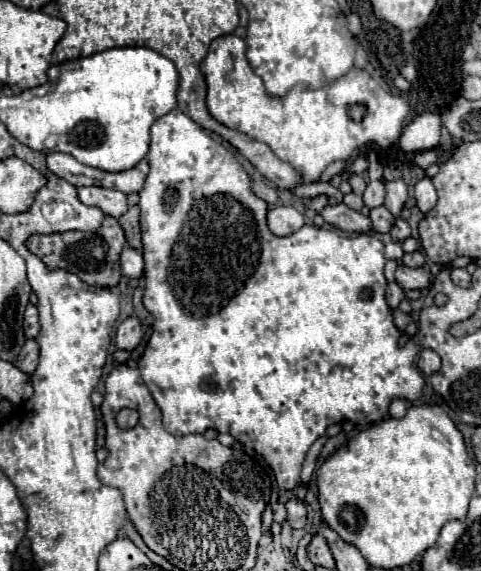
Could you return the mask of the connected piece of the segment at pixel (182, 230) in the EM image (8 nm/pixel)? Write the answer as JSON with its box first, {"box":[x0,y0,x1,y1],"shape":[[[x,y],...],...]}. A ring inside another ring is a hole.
{"box":[139,109,423,489],"shape":[[[173,109],[171,113],[159,117],[153,127],[151,127],[151,147],[149,147],[149,155],[147,155],[147,161],[149,161],[149,175],[145,179],[145,185],[143,189],[139,191],[139,207],[141,207],[141,237],[143,237],[143,257],[145,257],[145,295],[143,295],[143,303],[145,303],[145,309],[155,317],[155,323],[153,323],[153,335],[147,343],[147,349],[143,353],[143,357],[139,359],[139,373],[147,385],[147,389],[151,391],[155,403],[159,405],[161,413],[163,413],[163,425],[169,433],[173,435],[187,435],[187,433],[205,433],[207,429],[215,429],[217,433],[229,433],[233,439],[237,439],[239,443],[251,447],[255,453],[259,453],[267,465],[273,469],[275,473],[275,479],[277,479],[277,485],[279,489],[295,489],[301,485],[301,465],[305,461],[305,455],[309,451],[309,447],[325,433],[325,429],[331,425],[331,423],[339,423],[339,421],[345,421],[345,419],[353,419],[355,425],[359,427],[365,427],[365,425],[371,425],[371,423],[377,423],[377,421],[383,421],[387,415],[389,415],[389,405],[393,399],[401,397],[409,403],[417,401],[423,393],[423,375],[421,371],[415,367],[415,359],[417,359],[417,353],[419,353],[419,347],[409,341],[405,347],[399,347],[397,339],[401,335],[401,331],[395,327],[393,323],[393,315],[391,315],[391,307],[387,305],[385,301],[385,289],[387,289],[387,281],[385,281],[385,275],[383,275],[383,265],[385,265],[385,245],[375,237],[375,235],[367,235],[367,233],[361,233],[361,235],[353,235],[353,237],[343,237],[339,231],[335,229],[325,229],[325,227],[315,227],[315,225],[305,225],[305,229],[299,229],[295,231],[293,235],[287,235],[287,237],[277,237],[269,231],[267,227],[267,203],[263,199],[259,199],[255,193],[253,193],[253,177],[243,169],[243,165],[239,162],[239,155],[227,141],[222,139],[219,135],[205,131],[203,127],[199,127],[191,117],[187,117],[181,109]],[[369,291],[371,295],[369,297],[363,297],[361,293]]]}

